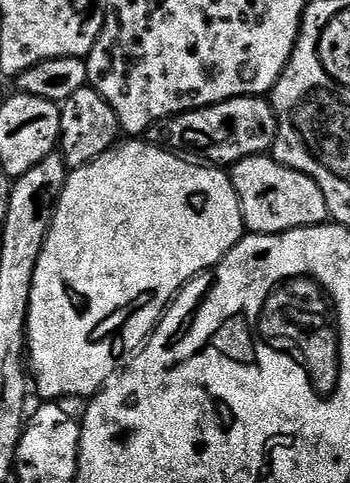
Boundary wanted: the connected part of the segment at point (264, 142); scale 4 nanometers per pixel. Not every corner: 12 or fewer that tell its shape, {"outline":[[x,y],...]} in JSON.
{"outline":[[244,95],[161,119],[147,139],[209,165],[272,152],[277,118]]}

